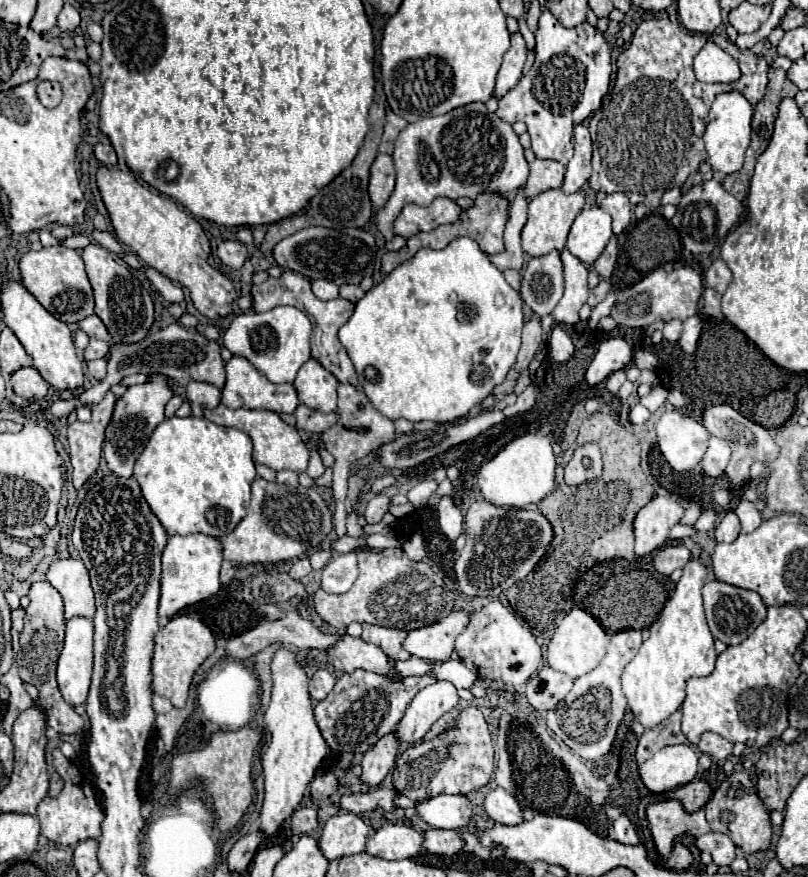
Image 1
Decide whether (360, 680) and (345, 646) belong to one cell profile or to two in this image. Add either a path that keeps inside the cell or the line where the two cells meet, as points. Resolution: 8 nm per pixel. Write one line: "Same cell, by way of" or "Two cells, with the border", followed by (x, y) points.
Two cells, with the border (338, 673), (351, 673), (352, 671), (363, 669), (364, 671), (373, 671), (374, 673), (387, 675), (389, 678), (395, 680), (398, 680), (399, 678)

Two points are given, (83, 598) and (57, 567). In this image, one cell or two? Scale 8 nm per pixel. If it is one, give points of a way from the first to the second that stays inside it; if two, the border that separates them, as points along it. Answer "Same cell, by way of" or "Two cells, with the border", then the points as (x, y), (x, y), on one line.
Same cell, by way of (71, 579)

